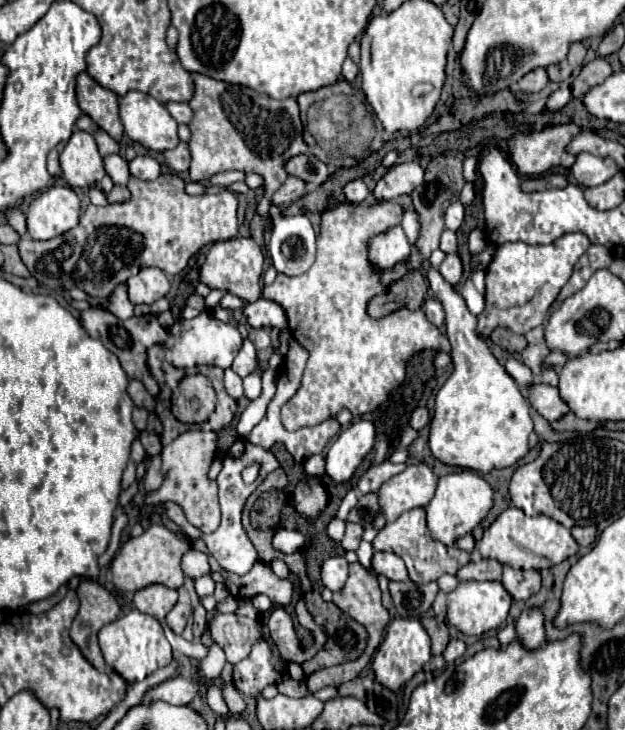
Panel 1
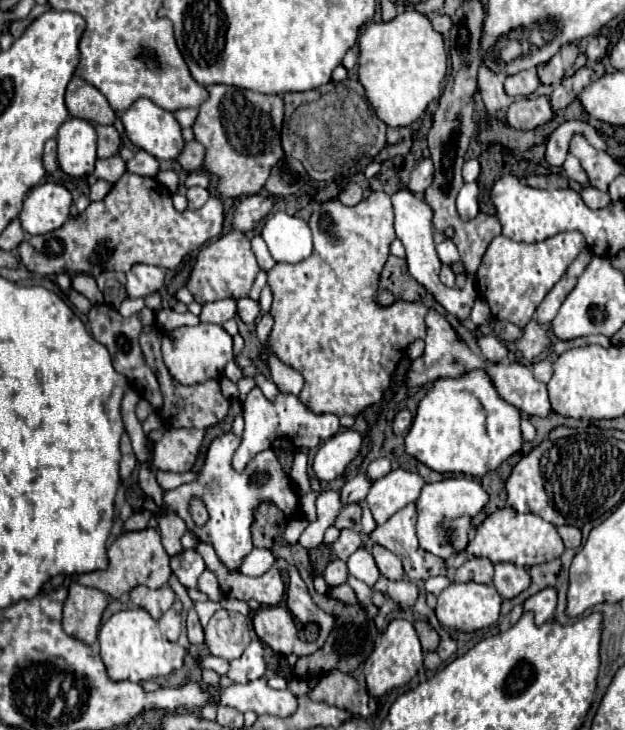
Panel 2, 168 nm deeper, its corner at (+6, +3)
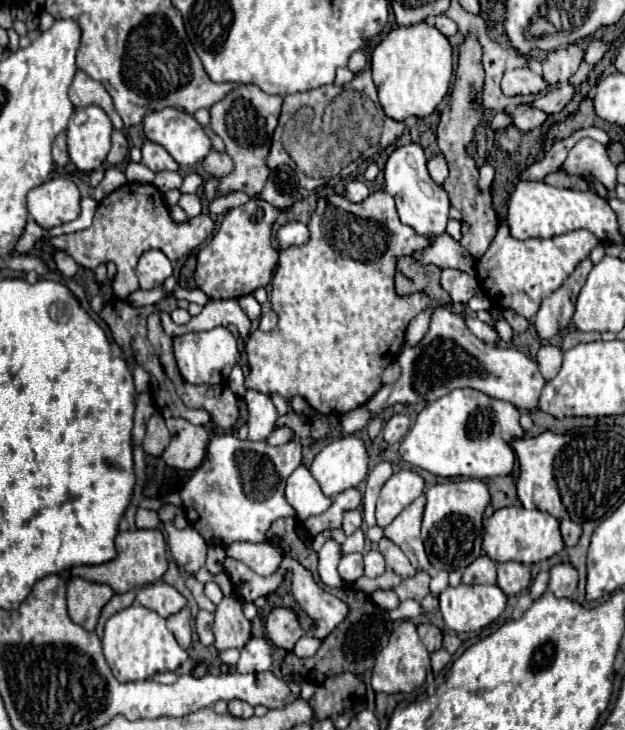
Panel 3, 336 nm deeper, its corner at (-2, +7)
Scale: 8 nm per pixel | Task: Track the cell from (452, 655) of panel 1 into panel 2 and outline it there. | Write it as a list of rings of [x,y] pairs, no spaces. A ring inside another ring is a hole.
[[[443,637],[441,643],[439,643],[437,653],[439,653],[439,657],[441,657],[443,661],[447,661],[447,659],[455,653],[455,649],[457,649],[457,643],[455,643],[451,637]]]

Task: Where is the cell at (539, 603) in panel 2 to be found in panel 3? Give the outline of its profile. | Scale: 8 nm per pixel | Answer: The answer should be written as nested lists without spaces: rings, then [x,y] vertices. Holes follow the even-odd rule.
[[[555,565],[549,571],[549,591],[559,599],[569,599],[577,589],[577,571],[573,565]]]

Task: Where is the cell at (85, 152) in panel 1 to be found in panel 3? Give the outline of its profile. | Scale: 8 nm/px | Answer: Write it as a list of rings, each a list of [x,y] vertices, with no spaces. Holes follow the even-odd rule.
[[[101,107],[75,109],[67,125],[67,149],[79,171],[91,173],[103,165],[111,147],[111,131],[113,125]]]

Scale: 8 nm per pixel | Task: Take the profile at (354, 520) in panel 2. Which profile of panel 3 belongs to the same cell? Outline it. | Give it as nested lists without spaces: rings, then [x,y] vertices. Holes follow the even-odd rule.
[[[351,509],[351,511],[347,511],[345,515],[343,515],[343,531],[345,531],[345,535],[351,535],[355,529],[359,529],[361,527],[361,511],[359,509]]]

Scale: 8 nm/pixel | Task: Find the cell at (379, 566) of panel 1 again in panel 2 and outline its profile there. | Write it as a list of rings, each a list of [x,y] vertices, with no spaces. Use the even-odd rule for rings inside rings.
[[[373,545],[373,557],[375,557],[375,563],[381,571],[381,575],[385,575],[387,579],[403,579],[405,573],[403,573],[403,567],[401,567],[401,559],[391,553],[389,549],[381,547],[381,545]]]

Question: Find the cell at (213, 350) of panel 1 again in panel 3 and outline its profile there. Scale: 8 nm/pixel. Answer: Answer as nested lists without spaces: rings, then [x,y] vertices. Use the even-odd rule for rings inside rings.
[[[215,327],[209,331],[201,331],[201,333],[179,335],[173,339],[173,347],[175,347],[175,359],[177,359],[183,379],[193,385],[225,383],[231,369],[235,367],[235,363],[239,359],[237,339],[233,337],[233,333],[227,327]]]

